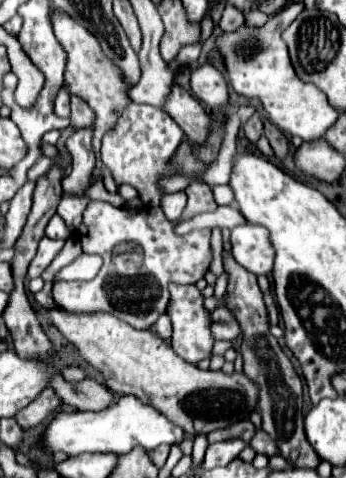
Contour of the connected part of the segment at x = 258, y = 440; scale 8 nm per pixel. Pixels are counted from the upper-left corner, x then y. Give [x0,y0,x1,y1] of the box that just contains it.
[249,430,279,456]

